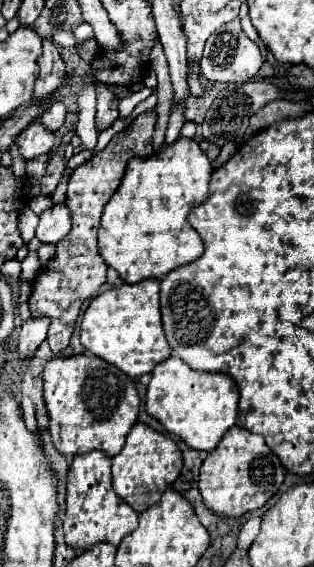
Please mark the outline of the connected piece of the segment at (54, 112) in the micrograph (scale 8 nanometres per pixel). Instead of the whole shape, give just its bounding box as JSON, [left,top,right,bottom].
[40,103,66,131]

